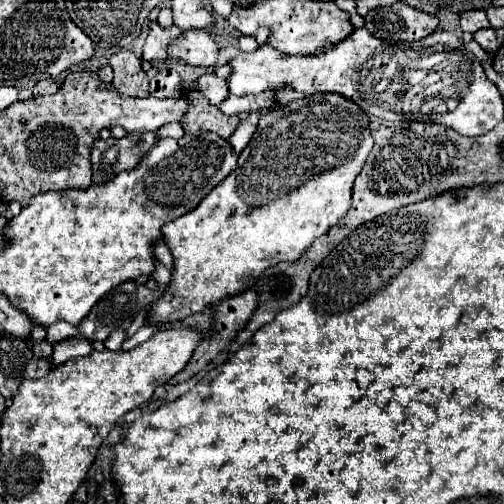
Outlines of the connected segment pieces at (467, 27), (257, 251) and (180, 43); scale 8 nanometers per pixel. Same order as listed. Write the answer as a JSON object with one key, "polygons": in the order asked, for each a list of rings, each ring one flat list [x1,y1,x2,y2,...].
{"polygons":[[[468,10,460,16,460,26,462,26,462,32,472,32,474,34,480,28,488,28,490,22,488,22,484,10]],[[314,94,312,98,292,100,260,116,252,140,238,156,240,166,192,214,164,224,162,234,172,250,174,270,166,294,152,304,148,320,156,324,182,320,246,290,246,286,252,288,254,280,268,266,280,260,296,262,318,236,328,232,350,210,354,180,374,146,368,124,368,116,360,112,360,106,338,94]],[[188,30,184,38,176,36,168,44,168,56,178,58,192,66,212,68,218,58,218,44,204,30]]]}

